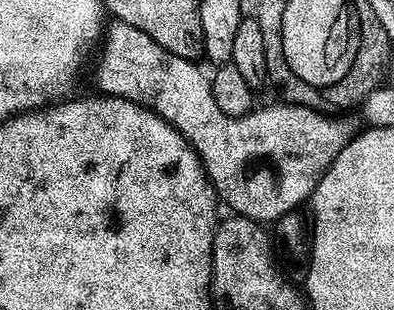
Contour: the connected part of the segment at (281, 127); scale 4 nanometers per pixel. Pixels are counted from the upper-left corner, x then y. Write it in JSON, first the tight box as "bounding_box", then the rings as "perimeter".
{"bounding_box":[96,21,358,225],"perimeter":[[[112,21],[112,24],[107,24],[106,30],[102,35],[102,42],[104,41],[104,52],[100,55],[100,64],[96,67],[96,79],[100,82],[99,90],[106,95],[120,95],[124,99],[134,101],[138,105],[148,107],[158,117],[162,117],[173,129],[185,139],[193,149],[196,150],[196,156],[200,158],[200,164],[203,165],[204,171],[208,175],[208,180],[212,183],[212,188],[216,190],[216,198],[221,204],[224,203],[229,207],[229,212],[232,215],[241,215],[247,219],[252,219],[255,223],[261,225],[275,224],[277,219],[283,217],[288,212],[295,212],[300,206],[299,203],[307,204],[312,197],[312,191],[318,185],[318,181],[327,171],[332,169],[333,161],[338,157],[338,153],[342,153],[342,149],[351,141],[351,139],[358,134],[358,126],[352,119],[347,119],[348,115],[344,113],[325,113],[323,111],[315,111],[312,106],[303,107],[302,105],[290,105],[283,101],[275,101],[269,107],[257,106],[255,109],[248,112],[248,114],[235,119],[226,113],[222,113],[222,109],[218,109],[218,104],[214,102],[214,93],[212,92],[211,78],[199,66],[199,62],[183,59],[174,53],[170,53],[166,49],[162,49],[162,45],[158,45],[146,33],[142,33],[142,29],[134,29],[134,25],[126,25],[119,21]]]}

